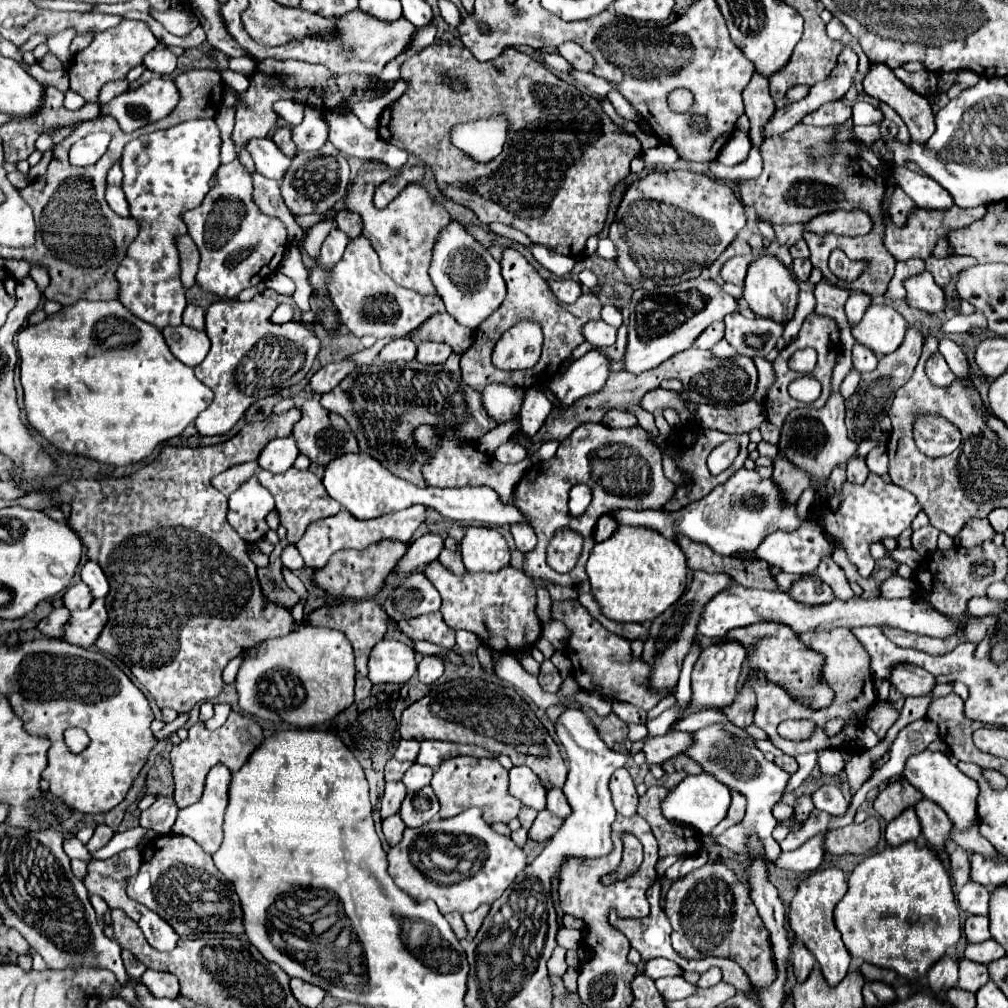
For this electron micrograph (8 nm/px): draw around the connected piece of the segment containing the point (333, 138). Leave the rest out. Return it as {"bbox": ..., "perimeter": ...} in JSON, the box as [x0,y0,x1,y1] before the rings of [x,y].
{"bbox":[324,109,408,169],"perimeter":[[[332,109],[324,111],[324,115],[330,127],[330,143],[346,155],[380,161],[390,169],[400,169],[408,161],[408,153],[404,149],[382,141],[378,129],[364,127],[354,113],[346,109]]]}

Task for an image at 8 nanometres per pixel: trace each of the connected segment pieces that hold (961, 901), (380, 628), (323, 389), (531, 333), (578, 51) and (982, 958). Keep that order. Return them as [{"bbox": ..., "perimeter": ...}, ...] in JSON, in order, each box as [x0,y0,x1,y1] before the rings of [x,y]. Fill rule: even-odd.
[{"bbox":[958,881,988,915],"perimeter":[[[968,881],[958,891],[958,905],[966,915],[988,915],[988,889],[980,883]]]},{"bbox":[310,599,388,701],"perimeter":[[[346,599],[338,607],[332,607],[332,609],[320,607],[320,609],[312,611],[310,623],[312,625],[324,625],[330,629],[338,629],[348,637],[348,641],[354,647],[354,655],[356,655],[356,701],[366,699],[366,695],[370,695],[370,689],[372,689],[372,683],[368,679],[368,657],[370,657],[372,647],[378,641],[382,641],[386,631],[388,631],[388,615],[384,615],[384,609],[372,599],[364,599],[364,601]]]},{"bbox":[312,361,356,395],"perimeter":[[[338,361],[322,367],[318,373],[312,375],[312,389],[320,395],[332,391],[346,375],[354,371],[354,367],[356,367],[354,361]]]},{"bbox":[492,319,542,369],"perimeter":[[[524,319],[512,325],[496,343],[492,363],[498,369],[530,369],[536,365],[542,349],[542,327],[532,319]]]},{"bbox":[558,43,594,71],"perimeter":[[[562,43],[558,47],[558,53],[572,63],[572,67],[576,67],[578,71],[590,71],[592,65],[594,65],[594,59],[592,55],[588,55],[580,45],[576,43]]]},{"bbox":[966,939,1006,965],"perimeter":[[[988,939],[984,943],[976,943],[976,945],[966,945],[966,957],[972,959],[972,961],[976,961],[976,963],[988,965],[994,959],[1000,959],[1004,955],[1006,955],[1004,947],[1000,947],[994,939]]]}]

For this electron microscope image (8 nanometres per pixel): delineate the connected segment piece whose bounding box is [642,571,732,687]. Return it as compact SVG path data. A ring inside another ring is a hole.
M696 571L692 587L672 607L668 607L664 615L658 615L652 621L650 635L644 643L644 653L642 653L642 659L652 663L654 667L652 687L676 687L684 655L692 647L692 639L696 635L696 619L700 619L700 607L704 607L704 603L708 603L708 599L712 599L716 591L724 591L724 587L728 587L730 583L732 579L728 579L728 575L706 575Z

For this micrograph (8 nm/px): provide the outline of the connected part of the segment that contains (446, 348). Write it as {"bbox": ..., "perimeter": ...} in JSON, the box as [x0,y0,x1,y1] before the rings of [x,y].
{"bbox":[416,341,452,365],"perimeter":[[[422,341],[418,345],[416,359],[420,363],[436,365],[436,363],[444,363],[450,355],[452,355],[452,347],[450,345],[446,345],[446,343],[434,343],[434,341]]]}

